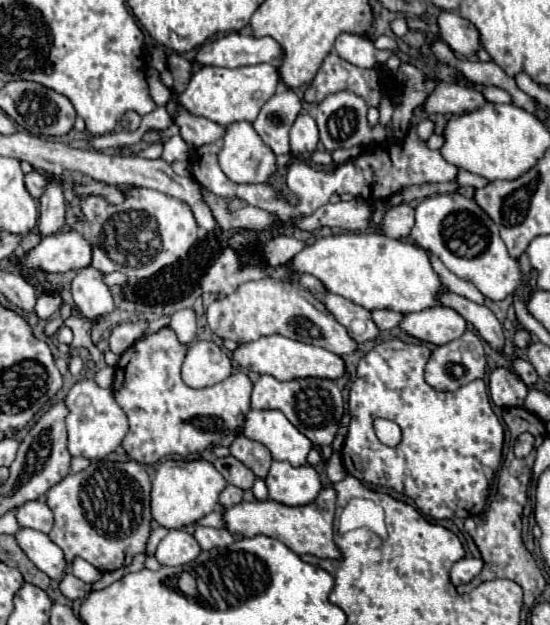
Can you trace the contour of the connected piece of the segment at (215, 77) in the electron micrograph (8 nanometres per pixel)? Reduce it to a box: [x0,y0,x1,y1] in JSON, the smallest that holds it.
[177,63,281,127]

